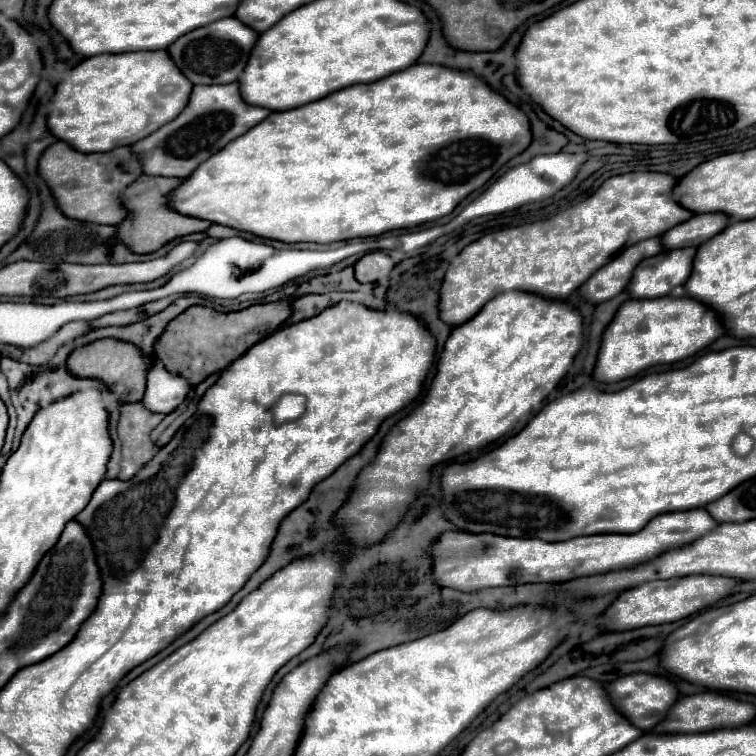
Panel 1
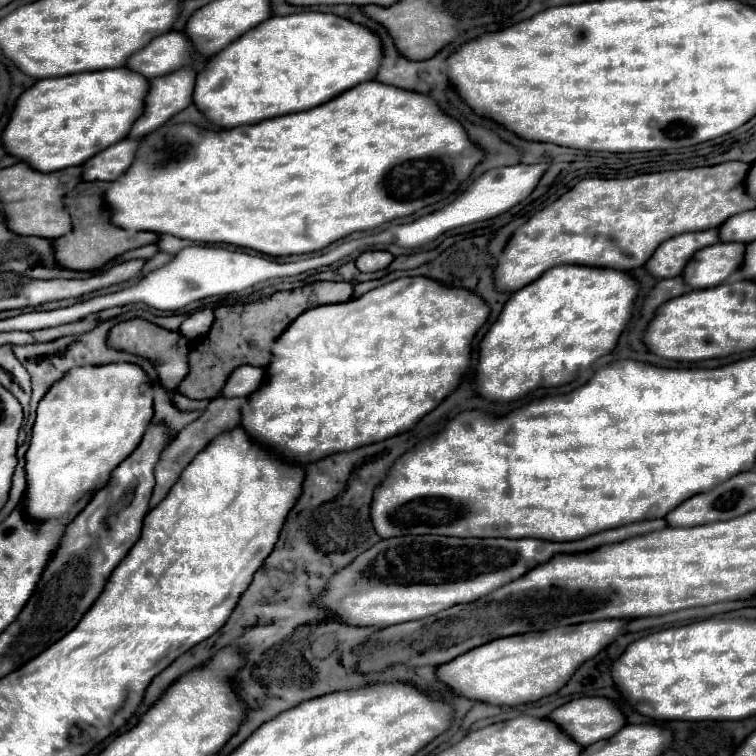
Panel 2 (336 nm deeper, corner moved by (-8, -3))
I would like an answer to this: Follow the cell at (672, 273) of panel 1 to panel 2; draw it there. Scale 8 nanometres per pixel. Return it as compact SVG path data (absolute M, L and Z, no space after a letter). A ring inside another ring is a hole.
M717 242L691 256L681 272L681 278L693 290L713 288L733 274L743 260L745 244L737 242Z

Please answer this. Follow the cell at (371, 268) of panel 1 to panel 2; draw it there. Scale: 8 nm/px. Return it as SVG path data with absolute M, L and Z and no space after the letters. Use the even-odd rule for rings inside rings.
M381 250L363 252L357 258L357 268L361 272L377 272L377 270L385 270L391 262L393 262L393 254L389 252L381 252Z

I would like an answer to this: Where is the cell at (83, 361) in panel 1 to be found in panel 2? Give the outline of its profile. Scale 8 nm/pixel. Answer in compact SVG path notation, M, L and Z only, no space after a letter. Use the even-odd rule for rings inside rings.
M127 320L127 322L121 322L117 326L111 328L109 332L109 338L107 338L109 346L113 346L115 350L125 350L125 352L131 352L131 354L137 354L141 358L147 358L155 370L157 370L157 376L159 376L159 382L165 390L177 390L177 384L183 380L183 376L189 372L187 368L187 354L189 354L189 348L187 348L187 340L179 334L179 332L171 332L171 330L163 330L147 320Z

